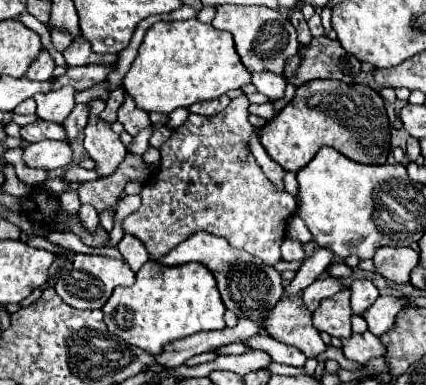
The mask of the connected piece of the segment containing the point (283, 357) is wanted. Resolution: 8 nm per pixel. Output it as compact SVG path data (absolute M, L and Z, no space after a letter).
M255 335L251 337L245 345L249 345L251 349L259 349L259 351L265 351L271 355L273 361L277 363L283 363L283 365L293 365L293 367L303 367L303 363L307 361L307 357L291 347L291 345L285 345L285 343L279 343L271 337L261 337L261 335Z

